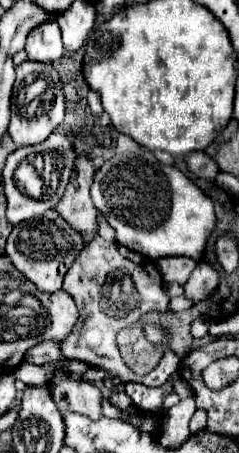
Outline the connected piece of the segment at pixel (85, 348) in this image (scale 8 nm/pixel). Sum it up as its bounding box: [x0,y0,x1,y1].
[62,237,180,385]

